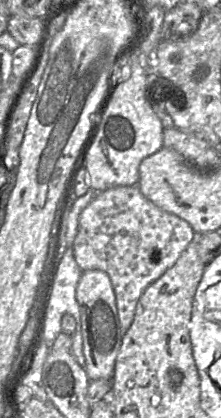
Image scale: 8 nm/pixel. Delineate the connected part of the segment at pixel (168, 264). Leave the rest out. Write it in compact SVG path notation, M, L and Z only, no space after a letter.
M118 186L97 193L82 211L73 252L82 272L102 270L110 277L121 331L125 334L132 325L137 303L145 289L176 263L181 253L196 237L196 233L185 220L154 205L142 195L137 186Z

